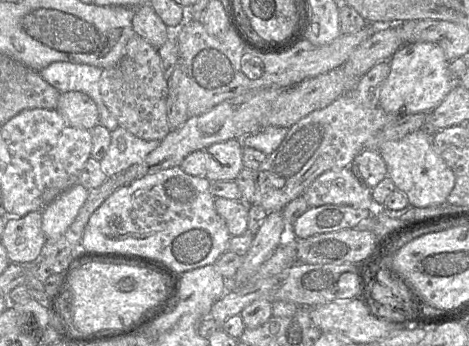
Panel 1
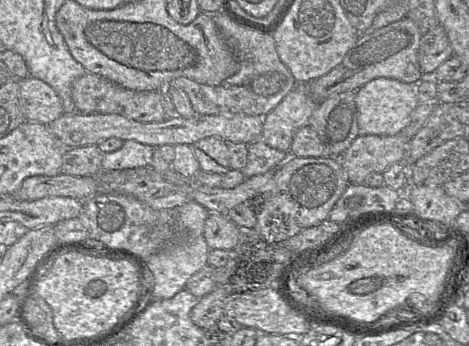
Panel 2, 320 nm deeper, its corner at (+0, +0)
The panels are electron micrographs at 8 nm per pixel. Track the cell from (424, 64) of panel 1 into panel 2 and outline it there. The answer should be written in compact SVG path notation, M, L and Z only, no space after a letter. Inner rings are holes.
M384 77L360 87L355 100L360 135L397 135L408 125L410 115L418 105L416 85Z

